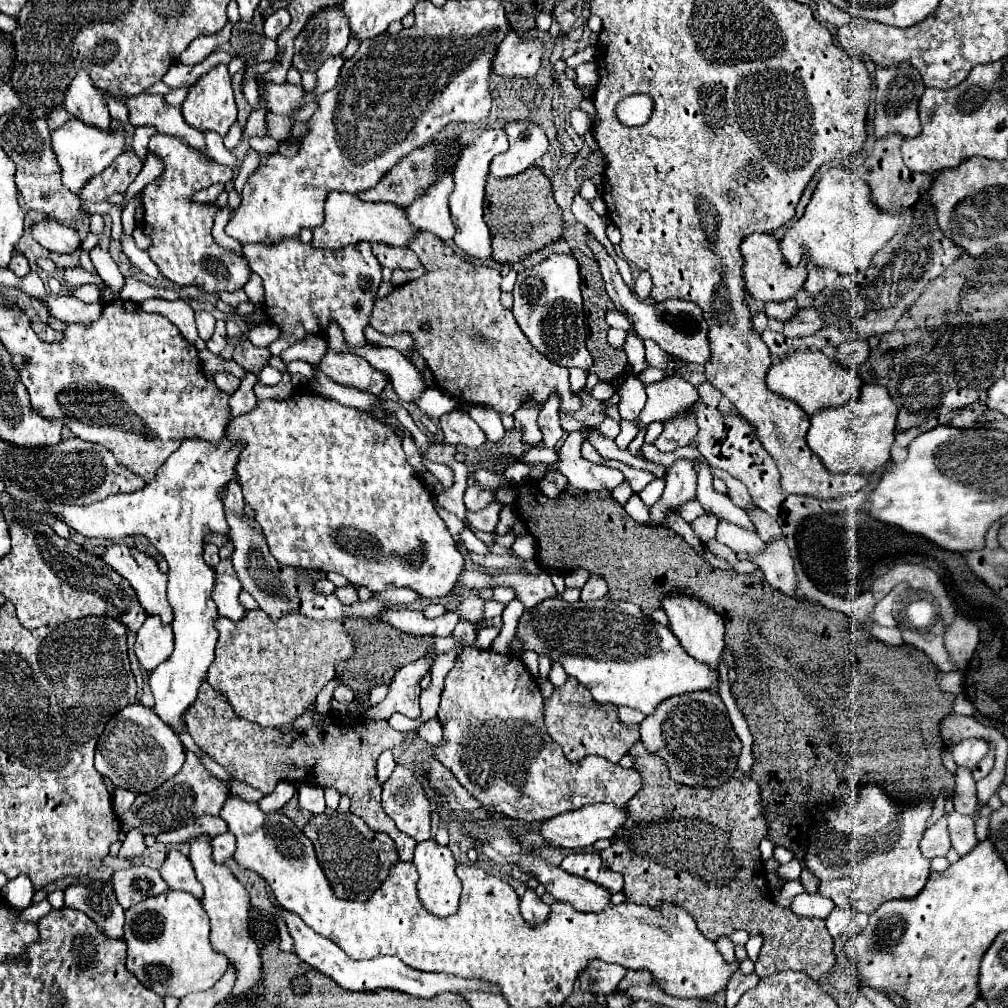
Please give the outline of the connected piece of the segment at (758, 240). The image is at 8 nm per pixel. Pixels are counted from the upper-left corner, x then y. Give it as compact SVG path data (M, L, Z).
M753 233L743 239L741 243L741 255L743 255L743 279L745 279L745 291L749 297L759 301L787 301L793 299L795 293L803 287L807 279L807 269L801 267L787 267L781 255L779 241L775 241L773 235L767 233Z

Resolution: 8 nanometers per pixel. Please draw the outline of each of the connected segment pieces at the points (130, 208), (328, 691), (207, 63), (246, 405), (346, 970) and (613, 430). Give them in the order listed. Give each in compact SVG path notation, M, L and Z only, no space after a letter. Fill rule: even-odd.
M141 193L135 195L135 197L125 205L125 209L123 209L123 213L121 213L121 217L123 217L123 233L127 233L127 235L131 235L133 229L135 229L135 205L137 205L139 201L141 201Z
M333 679L331 683L327 683L321 689L321 693L315 699L315 709L318 712L317 719L323 718L326 714L331 713L331 698L333 696L333 689L339 685L339 679Z
M213 51L211 55L207 55L201 63L197 65L183 65L183 63L173 63L173 67L169 67L169 71L163 75L163 83L169 85L171 89L177 89L177 87L191 87L195 85L205 73L209 73L215 65L221 65L221 63L229 63L231 61L231 55L227 51Z
M247 372L237 391L229 399L229 421L233 421L239 415L245 415L255 409L257 398L254 394L253 387L257 382L257 377L251 372Z
M281 911L291 937L295 939L295 953L301 961L309 963L313 969L321 971L323 975L329 975L337 985L341 985L343 989L349 991L375 991L375 989L397 989L403 991L407 995L413 997L435 997L439 993L457 993L457 991L467 991L467 989L475 989L475 991L489 991L489 993L499 993L495 985L491 983L481 983L481 981L469 981L469 979L459 979L453 975L445 975L445 973L423 973L417 969L411 969L409 965L401 963L401 959L397 957L377 957L377 959L365 959L365 961L353 961L351 957L347 957L331 939L325 939L321 935L315 935L309 927L305 927L305 923L299 919L297 913L291 911Z
M606 415L603 422L599 425L598 428L593 426L594 429L598 430L601 434L608 436L610 438L616 438L620 433L620 425L610 416Z

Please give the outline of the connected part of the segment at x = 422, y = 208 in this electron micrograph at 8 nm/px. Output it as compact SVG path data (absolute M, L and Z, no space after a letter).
M451 173L439 175L439 183L429 187L425 197L417 197L409 205L407 209L409 223L421 231L433 233L443 243L449 241L455 231L447 207L447 199L451 191L453 191L453 175Z

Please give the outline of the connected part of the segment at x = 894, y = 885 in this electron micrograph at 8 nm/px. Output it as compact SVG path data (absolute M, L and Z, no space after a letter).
M865 785L859 801L849 813L847 805L837 801L835 807L815 815L805 863L809 871L820 879L819 885L821 881L839 881L843 893L847 895L847 905L850 905L849 893L855 883L853 909L869 915L881 903L891 899L911 899L925 887L931 875L931 861L921 855L919 841L929 817L929 801L917 805L899 805L891 801L883 789Z

